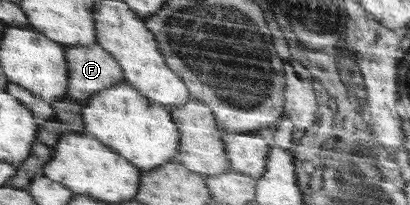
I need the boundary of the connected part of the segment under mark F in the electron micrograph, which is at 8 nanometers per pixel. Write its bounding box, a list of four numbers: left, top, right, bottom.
[67,43,125,106]

